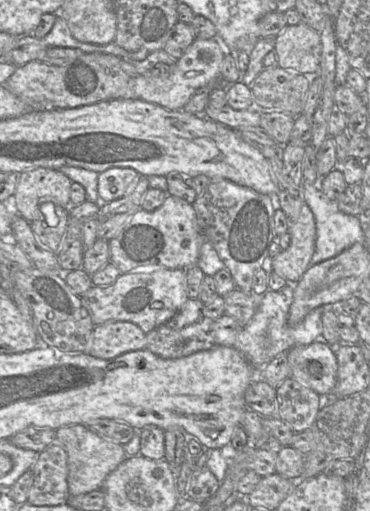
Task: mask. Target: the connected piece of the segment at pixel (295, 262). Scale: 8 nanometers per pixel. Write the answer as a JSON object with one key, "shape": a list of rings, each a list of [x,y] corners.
{"shape":[[[304,200],[298,219],[289,223],[288,233],[290,245],[271,259],[271,267],[285,280],[299,281],[311,264],[316,241],[314,215]]]}

